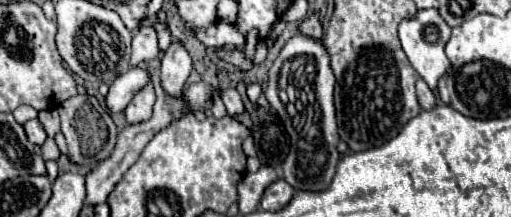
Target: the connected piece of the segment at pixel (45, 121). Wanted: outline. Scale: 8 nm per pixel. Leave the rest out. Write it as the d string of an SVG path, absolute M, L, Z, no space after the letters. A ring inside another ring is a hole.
M49 109L49 111L41 111L39 113L39 121L41 121L41 125L43 125L43 129L47 131L47 135L51 137L51 135L55 135L59 129L51 129L51 125L59 125L59 113L55 111L55 109Z

